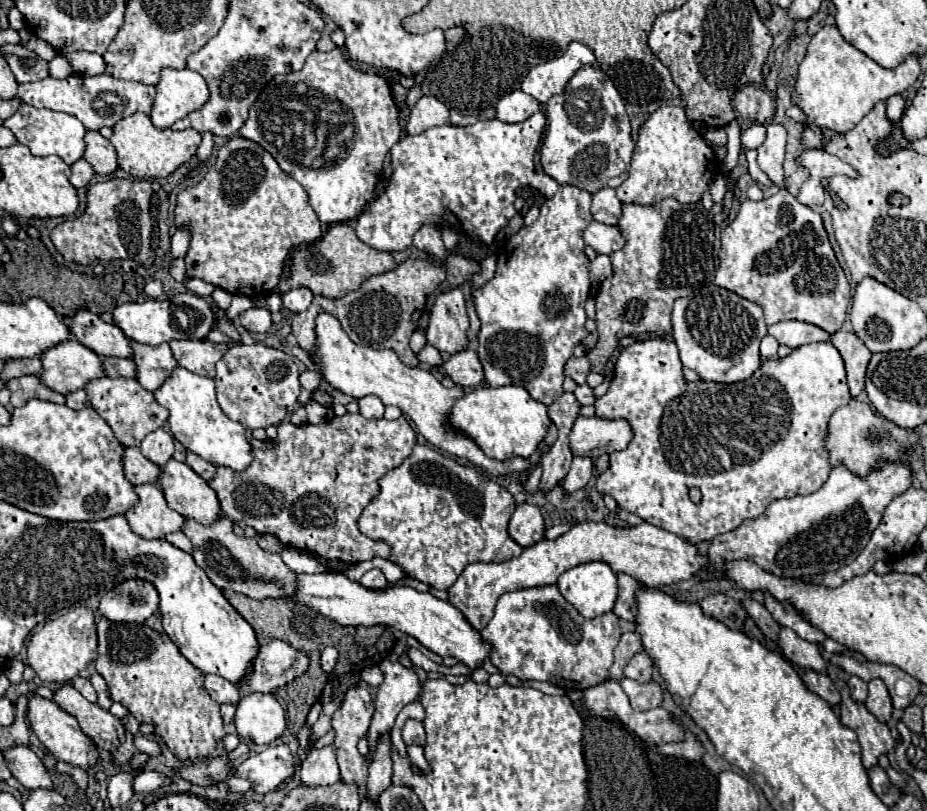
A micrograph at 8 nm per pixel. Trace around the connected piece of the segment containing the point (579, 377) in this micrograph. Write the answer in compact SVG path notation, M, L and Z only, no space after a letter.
M585 355L581 359L571 357L565 369L567 369L567 375L577 381L577 385L583 385L585 379L587 379L587 375L589 375L589 361L587 361Z

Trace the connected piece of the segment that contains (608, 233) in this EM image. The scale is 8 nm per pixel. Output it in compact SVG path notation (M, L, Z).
M591 221L591 225L585 229L583 239L589 247L593 247L597 253L603 255L619 251L625 245L625 239L621 237L621 231L617 227L601 225L599 221Z

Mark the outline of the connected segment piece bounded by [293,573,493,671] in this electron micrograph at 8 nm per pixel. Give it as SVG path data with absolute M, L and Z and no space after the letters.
M301 573L297 577L297 593L293 597L295 603L309 605L311 609L319 611L321 615L341 623L341 625L389 625L395 627L411 637L415 637L423 647L441 655L441 657L455 657L471 671L479 669L485 659L489 659L493 647L487 643L477 629L465 619L465 615L453 607L449 601L441 601L431 593L415 591L407 585L403 587L387 587L381 591L365 589L359 583L353 583L341 573L327 573L327 575L307 575Z

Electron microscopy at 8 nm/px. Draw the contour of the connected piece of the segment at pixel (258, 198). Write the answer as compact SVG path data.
M243 137L229 139L219 149L217 161L207 175L177 195L175 225L177 229L187 227L191 231L189 253L185 257L187 277L203 279L231 295L245 295L249 299L269 297L279 285L287 257L299 245L313 243L321 237L321 223L307 203L305 189L283 173L261 145Z

